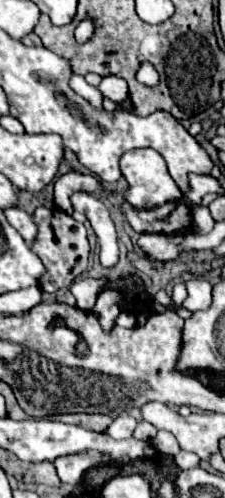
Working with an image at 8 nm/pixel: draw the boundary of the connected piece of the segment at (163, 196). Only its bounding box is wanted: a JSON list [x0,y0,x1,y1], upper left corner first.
[119,149,181,207]

